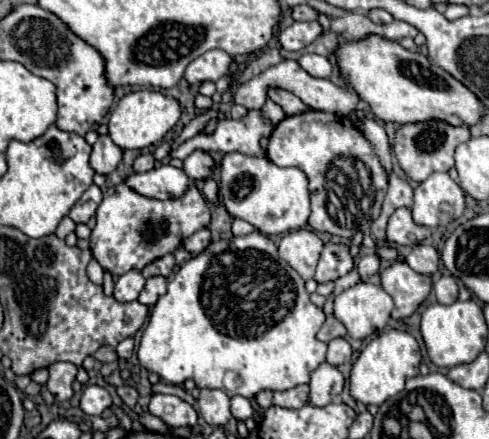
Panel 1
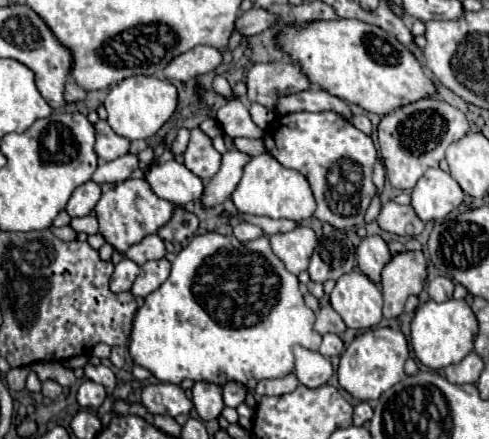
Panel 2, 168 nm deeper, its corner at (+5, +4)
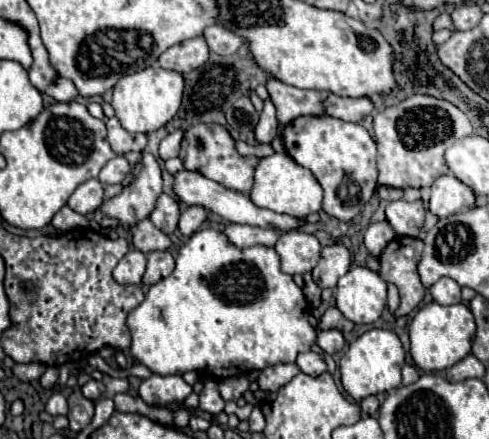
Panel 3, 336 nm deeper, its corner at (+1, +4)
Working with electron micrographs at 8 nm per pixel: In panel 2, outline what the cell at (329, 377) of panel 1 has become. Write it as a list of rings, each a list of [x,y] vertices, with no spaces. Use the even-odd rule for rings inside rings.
[[[295,348],[295,376],[307,388],[321,388],[333,376],[333,368],[329,358],[319,352]]]

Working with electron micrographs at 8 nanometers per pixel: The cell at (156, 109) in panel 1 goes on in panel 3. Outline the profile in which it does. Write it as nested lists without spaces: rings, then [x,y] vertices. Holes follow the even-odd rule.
[[[147,66],[139,72],[123,76],[115,84],[111,106],[115,108],[115,116],[119,118],[125,130],[149,134],[165,126],[177,114],[181,106],[181,96],[183,96],[183,76],[179,72]]]

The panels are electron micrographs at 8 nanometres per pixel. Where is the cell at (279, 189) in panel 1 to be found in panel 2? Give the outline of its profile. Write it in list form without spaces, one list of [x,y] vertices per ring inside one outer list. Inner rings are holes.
[[[263,152],[261,156],[251,158],[243,168],[243,178],[239,180],[233,196],[233,204],[243,214],[257,214],[257,216],[269,216],[269,218],[287,218],[293,222],[301,222],[313,216],[315,212],[315,200],[313,192],[309,188],[307,178],[297,172],[281,166],[271,154]]]

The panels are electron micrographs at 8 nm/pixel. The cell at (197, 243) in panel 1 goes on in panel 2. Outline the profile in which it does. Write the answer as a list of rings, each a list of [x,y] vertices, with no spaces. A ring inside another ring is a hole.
[[[177,208],[173,218],[157,234],[167,242],[187,242],[191,236],[195,236],[197,228],[199,218],[185,208]]]

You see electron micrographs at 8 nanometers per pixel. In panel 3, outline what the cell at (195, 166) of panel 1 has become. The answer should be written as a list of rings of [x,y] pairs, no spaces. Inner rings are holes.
[[[193,124],[191,128],[187,128],[183,132],[183,146],[181,146],[179,158],[183,160],[185,170],[195,170],[207,176],[209,180],[219,182],[225,188],[243,192],[243,194],[251,192],[255,164],[259,164],[261,160],[257,156],[241,156],[235,148],[233,136],[221,124]]]

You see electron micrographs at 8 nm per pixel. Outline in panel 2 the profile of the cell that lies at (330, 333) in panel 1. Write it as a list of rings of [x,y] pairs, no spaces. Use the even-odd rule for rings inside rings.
[[[325,306],[325,308],[319,310],[313,328],[315,328],[319,334],[329,334],[329,332],[341,334],[341,332],[345,330],[345,324],[343,324],[341,316],[339,316],[331,306]]]

